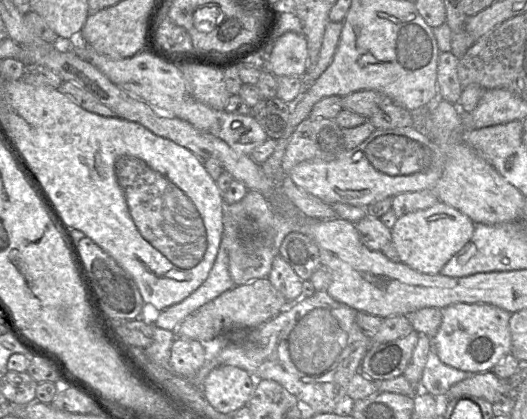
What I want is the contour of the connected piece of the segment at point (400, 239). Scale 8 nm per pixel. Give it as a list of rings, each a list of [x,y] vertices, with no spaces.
[[[439,201],[435,205],[397,218],[391,228],[392,241],[402,263],[424,274],[438,274],[443,266],[471,239],[475,223],[454,207]]]

